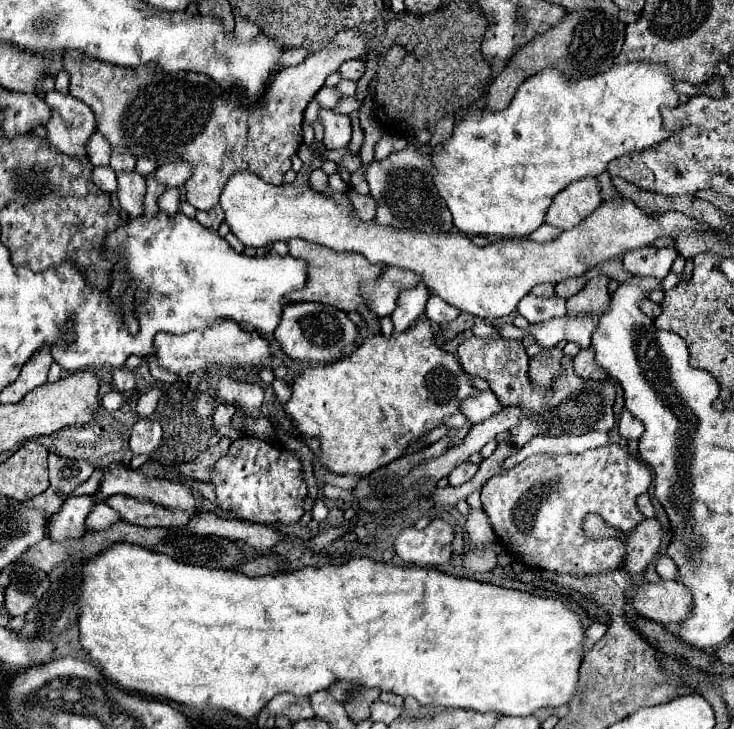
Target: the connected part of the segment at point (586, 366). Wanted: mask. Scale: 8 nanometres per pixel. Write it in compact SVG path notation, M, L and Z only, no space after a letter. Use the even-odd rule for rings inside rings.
M586 348L586 350L580 350L576 356L574 356L574 372L582 378L588 378L590 372L594 372L598 366L594 362L594 350L592 348Z

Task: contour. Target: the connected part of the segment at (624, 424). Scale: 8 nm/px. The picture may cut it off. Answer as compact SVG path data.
M622 410L618 430L620 430L622 438L626 438L626 440L630 440L630 438L638 440L642 436L642 432L644 432L644 424L640 420L636 420L628 410Z

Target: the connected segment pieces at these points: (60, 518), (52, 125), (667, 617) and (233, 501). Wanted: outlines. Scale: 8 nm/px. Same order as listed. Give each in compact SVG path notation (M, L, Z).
M70 496L58 514L50 518L50 540L76 540L84 534L84 520L94 508L92 496Z
M58 90L46 92L44 100L52 110L46 124L48 142L66 156L86 158L86 144L96 132L94 112L78 98Z
M676 580L648 582L636 588L632 604L638 614L658 624L684 622L692 616L692 594Z
M240 436L230 444L226 456L222 456L210 476L218 506L234 518L260 522L260 524L294 524L304 514L304 498L308 486L302 476L300 458L274 442L258 440L254 436Z

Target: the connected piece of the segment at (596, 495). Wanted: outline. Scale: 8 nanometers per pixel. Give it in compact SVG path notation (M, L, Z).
M606 444L594 450L586 450L582 454L566 454L566 456L548 456L548 454L532 454L524 462L516 464L514 468L490 478L480 492L482 508L490 518L490 524L506 548L506 552L516 558L518 562L530 568L542 568L548 572L558 572L556 584L578 586L582 594L594 598L596 582L602 572L612 572L622 568L626 558L626 544L624 538L604 538L604 540L590 540L582 532L582 522L588 512L600 514L610 526L620 530L620 534L628 534L634 530L644 516L636 506L636 498L650 488L652 474L646 464L632 458L624 448L618 444Z

